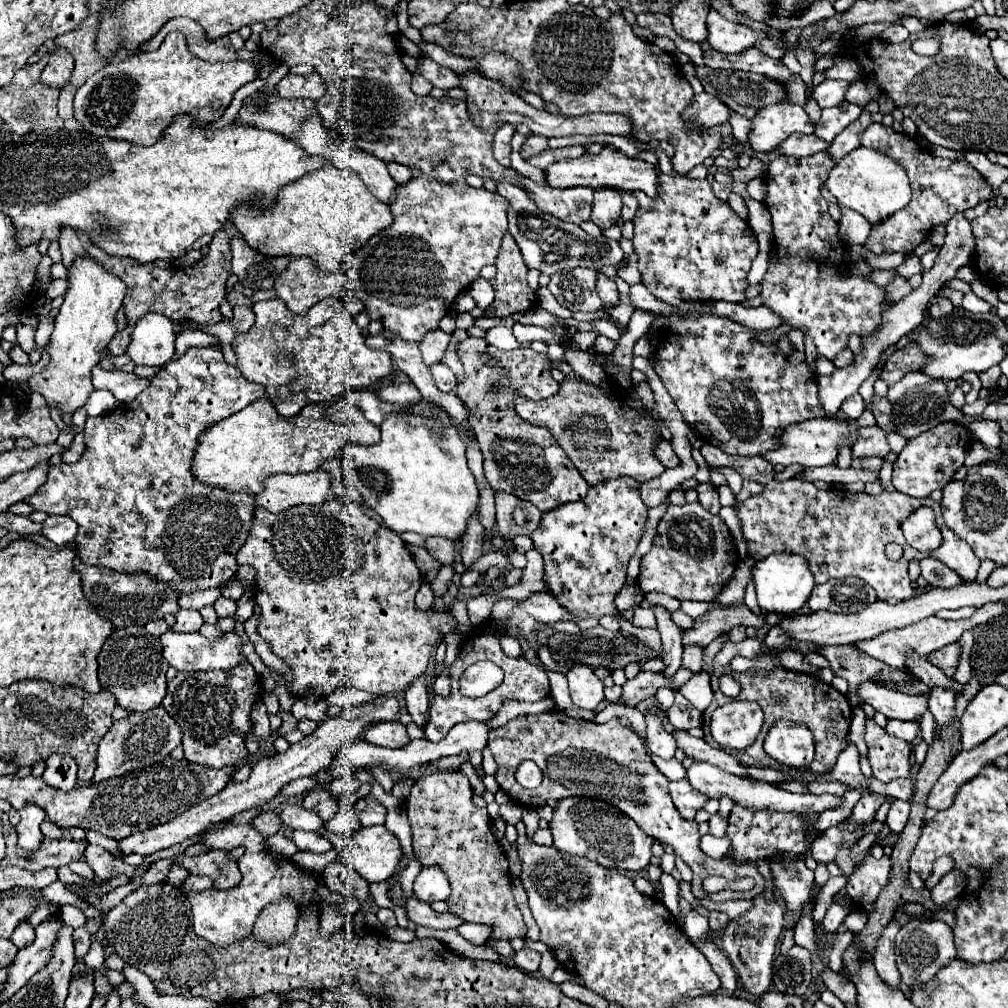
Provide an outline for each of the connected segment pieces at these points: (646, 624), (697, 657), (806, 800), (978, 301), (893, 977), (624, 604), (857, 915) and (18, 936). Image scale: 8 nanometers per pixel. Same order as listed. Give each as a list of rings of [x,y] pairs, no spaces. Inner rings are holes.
[[[638,606],[638,608],[634,610],[632,624],[634,624],[634,626],[638,626],[638,628],[656,628],[656,616],[654,616],[652,608]]]
[[[686,646],[682,656],[682,666],[690,668],[692,672],[700,672],[704,666],[704,648],[702,646]]]
[[[704,762],[692,764],[688,768],[688,782],[694,790],[698,790],[700,794],[708,796],[708,798],[720,798],[720,796],[730,796],[732,800],[750,806],[750,808],[772,808],[772,810],[786,810],[786,812],[804,812],[804,814],[812,814],[812,812],[824,812],[828,808],[834,808],[840,804],[840,796],[832,796],[832,794],[822,794],[822,796],[814,796],[814,794],[792,794],[786,792],[774,784],[768,782],[760,782],[760,780],[752,780],[752,778],[740,778],[734,774],[728,774],[720,768],[708,766]]]
[[[970,292],[970,294],[964,296],[962,308],[968,310],[968,312],[972,312],[972,314],[980,314],[980,312],[988,312],[988,310],[990,310],[990,304],[988,304],[986,300],[982,300],[982,298],[978,298],[976,294]]]
[[[892,920],[888,924],[888,930],[884,930],[884,936],[880,936],[880,942],[878,942],[876,954],[874,954],[876,972],[890,988],[900,988],[900,974],[898,974],[896,960],[894,960],[894,938],[896,938],[898,930],[900,930],[900,924],[896,920]]]
[[[626,584],[626,586],[620,590],[620,594],[616,596],[616,608],[618,608],[618,610],[628,610],[630,606],[634,606],[636,602],[640,604],[642,600],[644,600],[642,590],[640,590],[638,586],[634,586],[634,584]]]
[[[854,910],[854,912],[848,914],[848,918],[846,918],[842,924],[844,924],[850,932],[860,932],[860,930],[866,926],[866,920],[868,920],[868,916],[866,916],[864,910]]]
[[[22,922],[16,930],[14,930],[14,934],[12,934],[12,938],[10,938],[18,948],[26,948],[32,940],[34,940],[34,928],[28,924],[28,922]]]

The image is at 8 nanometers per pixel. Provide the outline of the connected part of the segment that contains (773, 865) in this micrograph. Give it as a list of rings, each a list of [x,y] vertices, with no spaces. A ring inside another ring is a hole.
[[[776,854],[776,858],[766,858],[766,864],[788,912],[802,916],[806,904],[816,906],[822,888],[816,886],[814,872],[804,864],[802,854]]]

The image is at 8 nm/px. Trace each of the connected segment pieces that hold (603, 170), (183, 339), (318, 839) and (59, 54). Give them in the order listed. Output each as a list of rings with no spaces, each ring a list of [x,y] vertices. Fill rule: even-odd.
[[[604,146],[600,154],[584,154],[580,158],[574,160],[560,160],[556,164],[552,164],[548,170],[544,170],[548,184],[552,188],[572,188],[572,186],[590,186],[590,188],[618,188],[624,192],[634,192],[634,190],[642,190],[648,196],[656,198],[658,196],[658,176],[660,170],[656,164],[638,160],[638,158],[630,158],[626,156],[622,150],[612,148],[612,146]]]
[[[186,330],[182,334],[178,334],[176,338],[176,352],[172,360],[178,360],[182,354],[186,354],[188,348],[198,348],[198,346],[208,346],[214,342],[214,336],[204,334],[200,330]]]
[[[294,830],[292,842],[296,844],[298,850],[306,850],[306,852],[326,852],[332,848],[332,844],[324,836],[316,832],[304,832],[304,830]]]
[[[56,48],[56,50],[50,54],[50,62],[48,62],[46,68],[42,70],[40,80],[42,80],[42,84],[46,84],[46,86],[50,86],[50,88],[62,90],[62,88],[70,82],[72,70],[74,70],[74,60],[72,60],[72,56],[68,54],[68,50]]]

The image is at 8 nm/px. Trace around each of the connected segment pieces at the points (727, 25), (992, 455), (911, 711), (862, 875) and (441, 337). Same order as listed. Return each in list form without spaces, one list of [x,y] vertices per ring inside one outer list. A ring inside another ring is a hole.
[[[710,8],[708,12],[706,28],[708,28],[708,44],[724,54],[736,54],[740,50],[752,48],[758,40],[766,38],[766,32],[754,32],[744,24],[730,22],[724,16],[720,16],[714,8]]]
[[[972,442],[972,446],[968,448],[968,454],[966,454],[966,462],[964,466],[970,468],[970,466],[976,466],[976,464],[984,464],[984,462],[998,462],[1000,452],[998,450],[988,450],[984,444],[980,442]]]
[[[866,682],[860,686],[860,692],[848,694],[848,700],[852,706],[858,706],[860,702],[870,704],[876,712],[882,712],[886,718],[896,720],[916,720],[922,718],[928,712],[928,694],[904,694],[898,690],[890,690],[880,684]]]
[[[868,856],[864,864],[854,870],[850,882],[846,884],[846,890],[856,906],[866,906],[870,902],[876,902],[884,884],[888,884],[890,870],[892,870],[890,862],[892,860],[888,856],[882,856],[880,860]]]
[[[442,330],[428,334],[428,338],[424,338],[424,342],[420,342],[420,352],[422,352],[424,364],[426,366],[438,364],[446,354],[448,344],[450,344],[450,334],[446,334]]]

